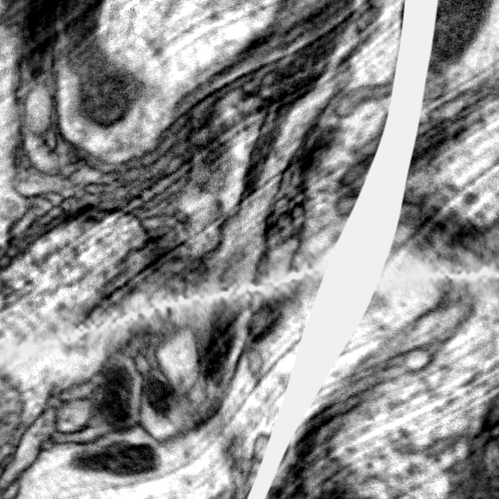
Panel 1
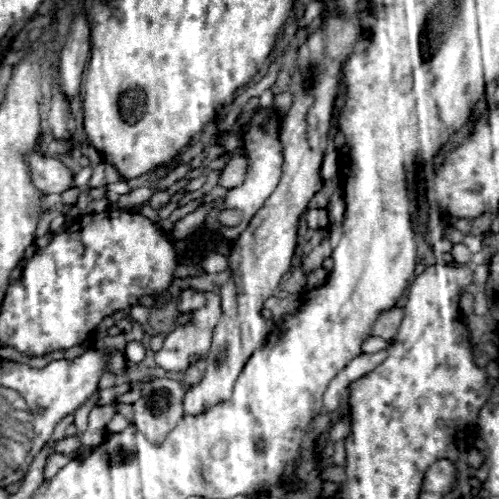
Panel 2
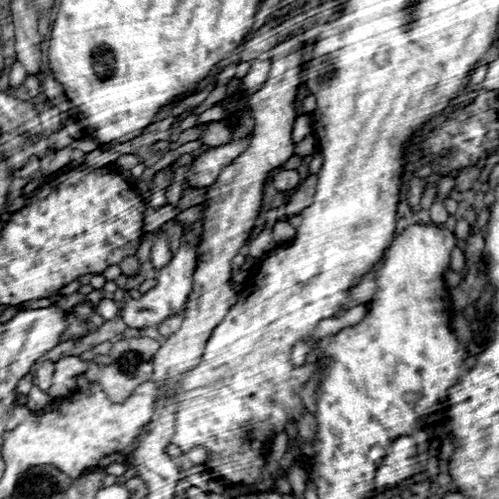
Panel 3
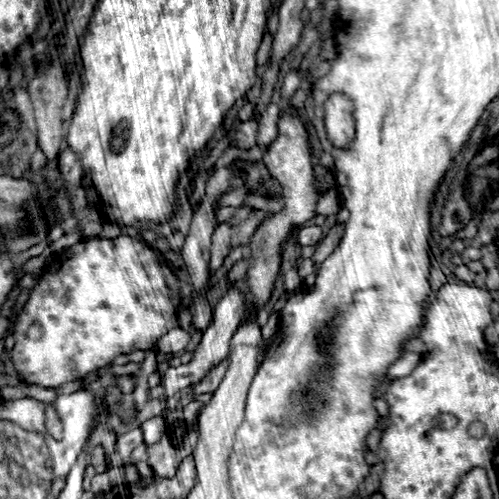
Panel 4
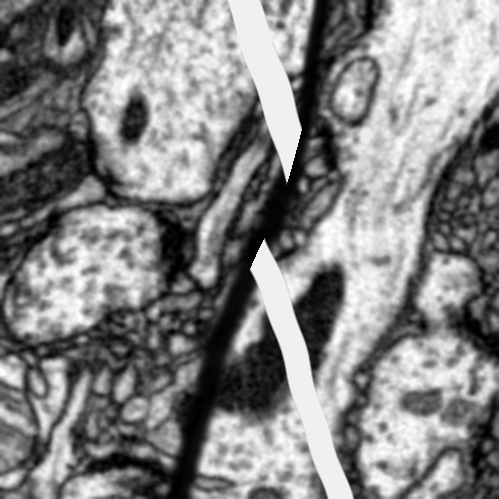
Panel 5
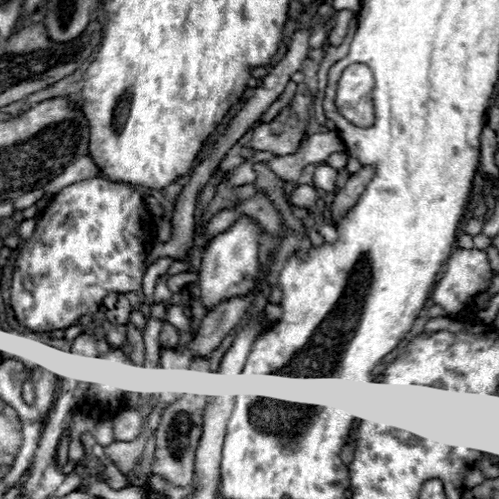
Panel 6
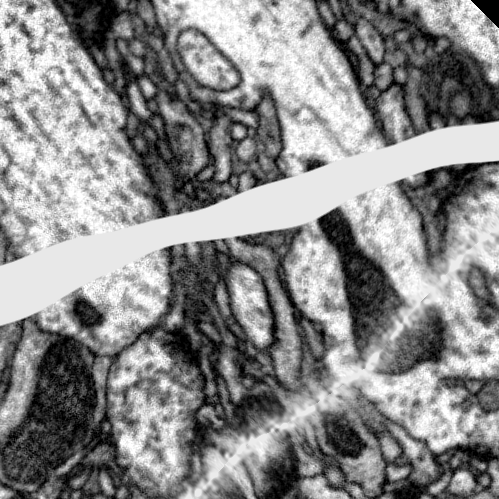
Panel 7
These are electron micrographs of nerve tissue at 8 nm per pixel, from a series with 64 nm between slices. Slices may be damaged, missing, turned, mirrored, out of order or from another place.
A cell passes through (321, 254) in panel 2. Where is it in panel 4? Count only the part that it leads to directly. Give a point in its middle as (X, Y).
(325, 249)

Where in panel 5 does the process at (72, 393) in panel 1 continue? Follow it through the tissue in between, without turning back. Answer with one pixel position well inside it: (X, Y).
(92, 431)

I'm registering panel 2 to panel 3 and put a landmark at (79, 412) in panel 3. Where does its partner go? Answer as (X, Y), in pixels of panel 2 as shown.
(119, 460)

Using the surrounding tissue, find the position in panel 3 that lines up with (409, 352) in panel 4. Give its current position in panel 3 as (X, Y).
(365, 298)

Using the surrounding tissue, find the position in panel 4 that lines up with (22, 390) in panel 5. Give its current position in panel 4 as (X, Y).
(39, 433)

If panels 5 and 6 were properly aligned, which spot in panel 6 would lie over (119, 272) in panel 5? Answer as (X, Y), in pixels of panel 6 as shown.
(111, 254)

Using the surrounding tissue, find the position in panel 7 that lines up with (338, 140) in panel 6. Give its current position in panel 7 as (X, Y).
(227, 115)

